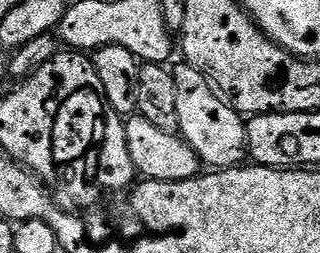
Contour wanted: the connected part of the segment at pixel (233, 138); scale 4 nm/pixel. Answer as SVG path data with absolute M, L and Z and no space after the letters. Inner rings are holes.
M186 63L174 66L173 83L177 83L177 119L183 140L193 147L200 162L212 170L234 169L244 164L247 151L247 121L231 108L217 92L210 79L197 67Z

